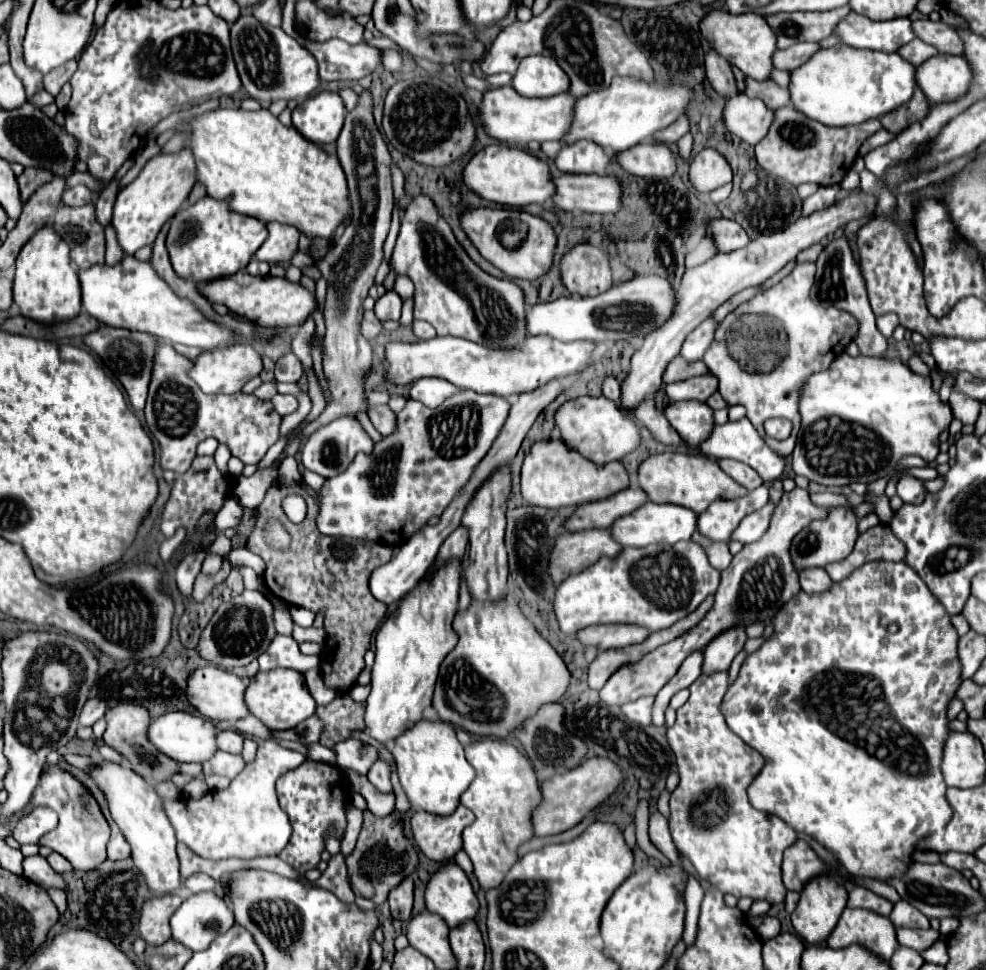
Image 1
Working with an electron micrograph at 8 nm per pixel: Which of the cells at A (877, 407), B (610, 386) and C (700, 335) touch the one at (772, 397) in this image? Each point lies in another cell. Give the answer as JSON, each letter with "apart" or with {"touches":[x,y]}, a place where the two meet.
{"A":{"touches":[798,400]},"B":"apart","C":{"touches":[712,341]}}

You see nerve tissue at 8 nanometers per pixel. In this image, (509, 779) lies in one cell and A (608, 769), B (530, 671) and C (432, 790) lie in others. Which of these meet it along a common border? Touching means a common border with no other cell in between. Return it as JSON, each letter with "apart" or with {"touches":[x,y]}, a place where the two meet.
{"A":{"touches":[533,809]},"B":{"touches":[491,736]},"C":{"touches":[474,775]}}

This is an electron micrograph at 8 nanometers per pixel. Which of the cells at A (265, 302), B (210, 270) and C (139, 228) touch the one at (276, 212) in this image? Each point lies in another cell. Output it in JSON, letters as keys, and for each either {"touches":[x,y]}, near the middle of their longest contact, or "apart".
{"A":"apart","B":{"touches":[234,211]},"C":{"touches":[193,161]}}

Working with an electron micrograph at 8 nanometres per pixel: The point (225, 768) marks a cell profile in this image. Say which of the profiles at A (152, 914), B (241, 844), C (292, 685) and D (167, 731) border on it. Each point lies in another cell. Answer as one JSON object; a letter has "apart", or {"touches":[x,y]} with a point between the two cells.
{"A":"apart","B":{"touches":[239,772]},"C":"apart","D":{"touches":[210,757]}}

